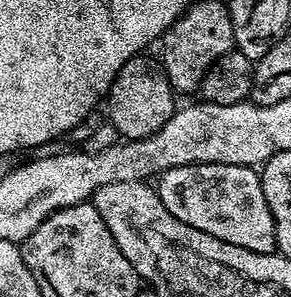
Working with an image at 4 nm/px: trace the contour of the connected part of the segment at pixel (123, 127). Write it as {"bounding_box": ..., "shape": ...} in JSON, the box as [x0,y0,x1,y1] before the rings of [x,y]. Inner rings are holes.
{"bounding_box":[104,54,176,140],"shape":[[[145,54],[135,55],[116,73],[109,91],[106,93],[104,108],[108,121],[118,131],[123,140],[152,137],[174,115],[176,92],[168,81],[166,72],[157,62],[146,59]]]}

